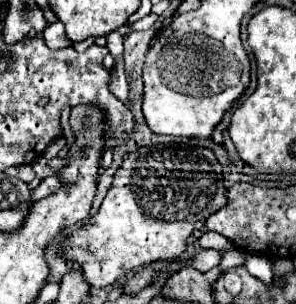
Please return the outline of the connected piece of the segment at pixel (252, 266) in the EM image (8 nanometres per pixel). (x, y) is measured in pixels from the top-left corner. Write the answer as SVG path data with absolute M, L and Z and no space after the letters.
M247 253L244 266L249 273L261 280L264 284L270 285L273 280L272 264L266 257L258 253Z

